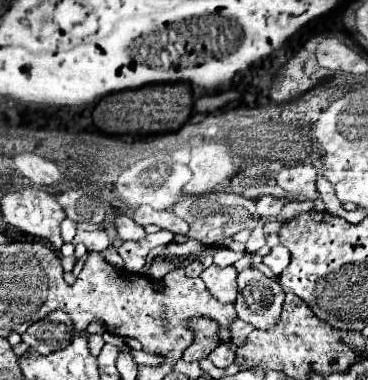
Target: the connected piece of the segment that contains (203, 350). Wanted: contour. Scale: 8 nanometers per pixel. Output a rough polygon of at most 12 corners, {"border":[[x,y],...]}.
{"border":[[199,334],[183,352],[185,362],[203,360],[219,346],[217,336]]}

